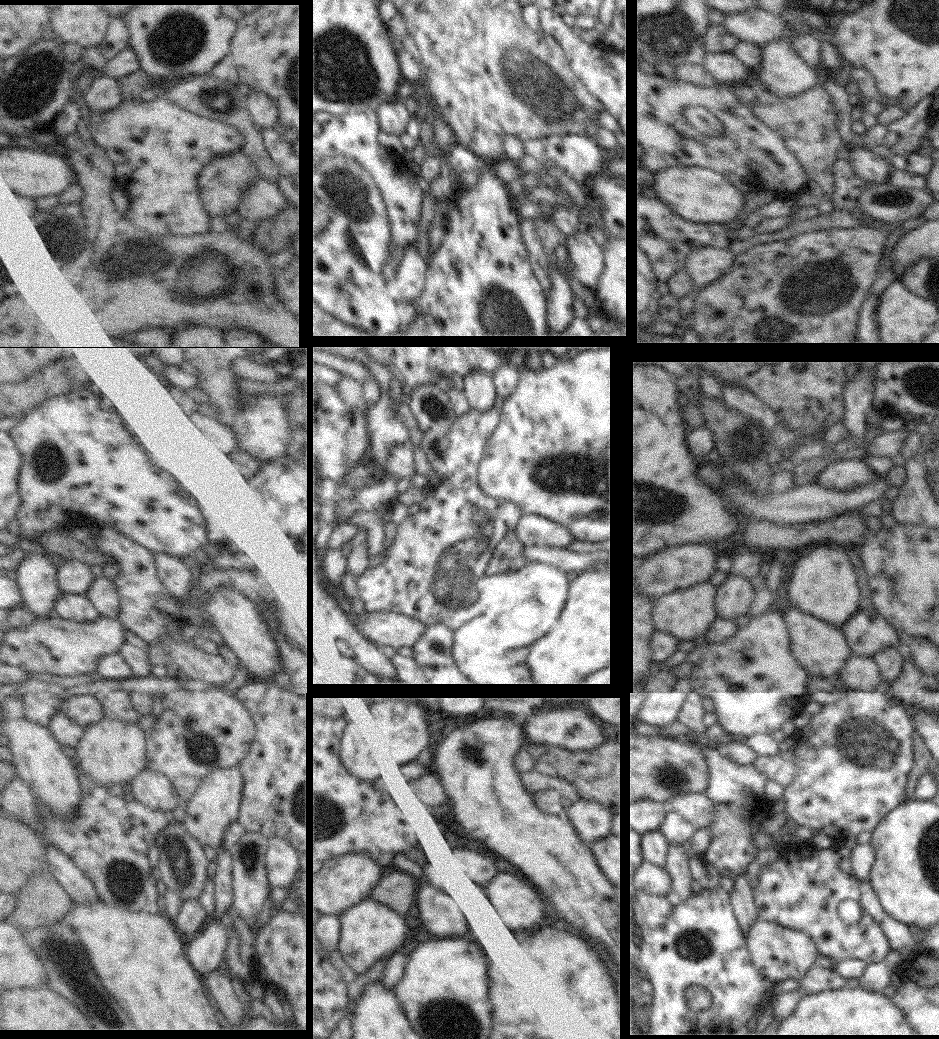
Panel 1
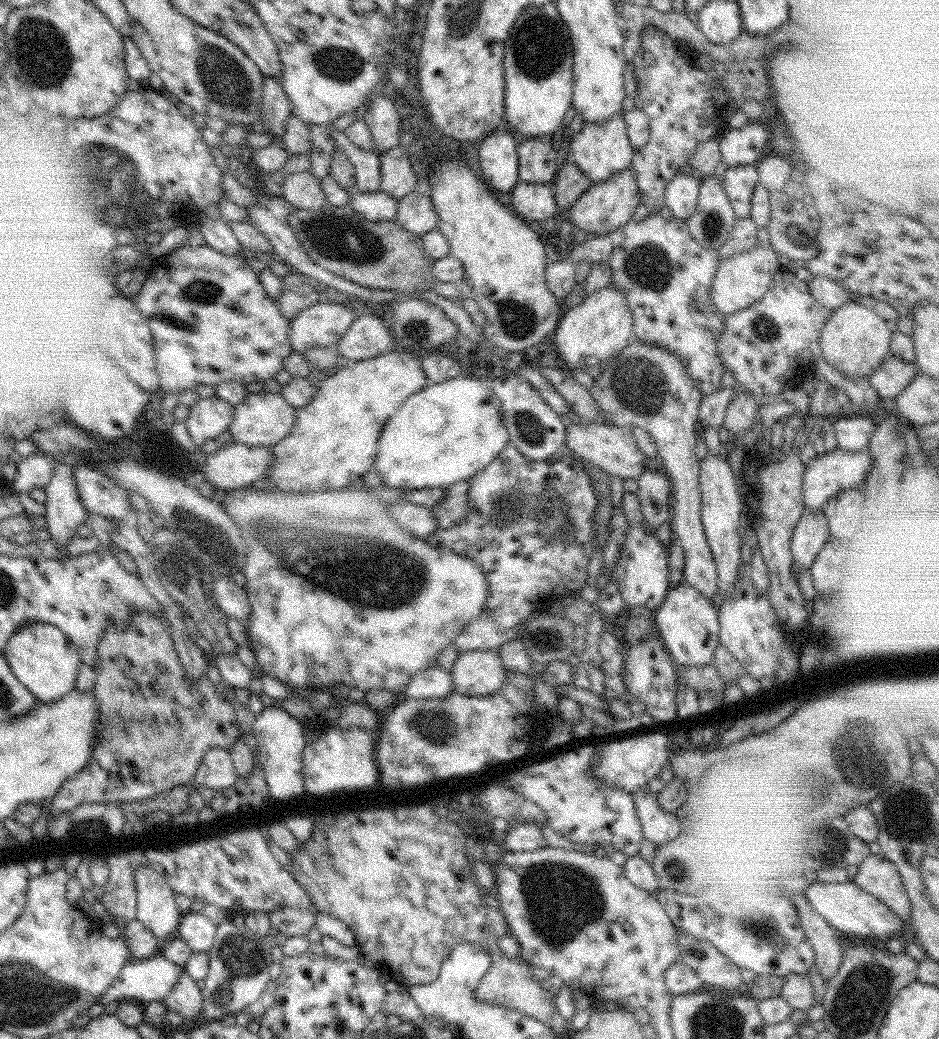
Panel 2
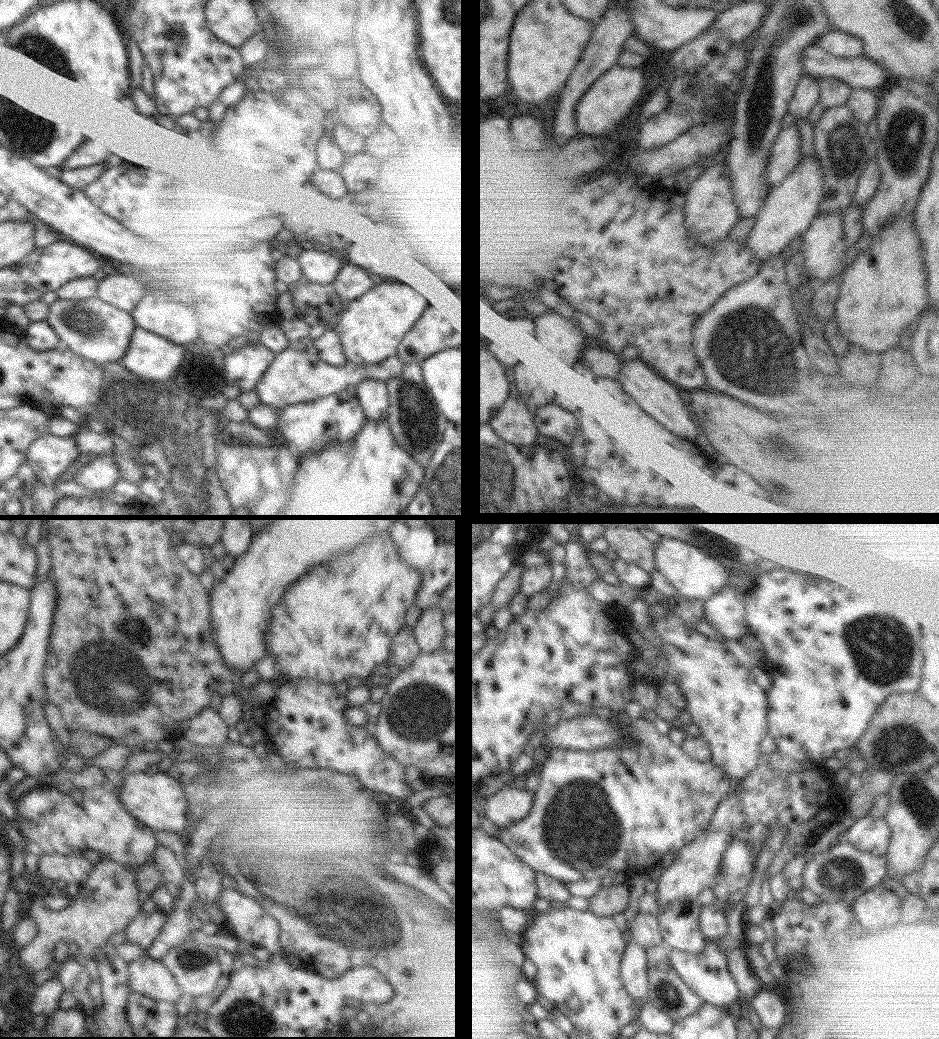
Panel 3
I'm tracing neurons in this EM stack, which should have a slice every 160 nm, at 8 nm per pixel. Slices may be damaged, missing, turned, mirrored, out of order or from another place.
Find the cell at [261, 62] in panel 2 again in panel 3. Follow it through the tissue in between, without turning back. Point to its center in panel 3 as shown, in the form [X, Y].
[230, 16]

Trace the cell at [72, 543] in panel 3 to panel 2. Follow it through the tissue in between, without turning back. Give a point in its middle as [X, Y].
[154, 719]

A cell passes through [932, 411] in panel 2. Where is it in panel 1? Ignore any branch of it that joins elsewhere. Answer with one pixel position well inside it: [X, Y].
[38, 705]

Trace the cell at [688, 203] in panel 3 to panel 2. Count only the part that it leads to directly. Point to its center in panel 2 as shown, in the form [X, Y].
[681, 198]

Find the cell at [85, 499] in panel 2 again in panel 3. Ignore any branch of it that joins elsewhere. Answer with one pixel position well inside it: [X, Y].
[51, 456]

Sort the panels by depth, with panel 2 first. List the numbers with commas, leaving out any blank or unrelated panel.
2, 1, 3

